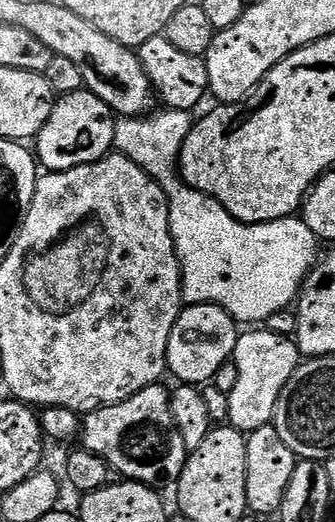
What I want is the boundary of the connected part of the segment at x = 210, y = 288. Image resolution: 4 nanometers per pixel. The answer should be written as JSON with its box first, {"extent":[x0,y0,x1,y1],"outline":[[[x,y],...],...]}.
{"extent":[113,111,319,326],"outline":[[[160,111],[118,119],[115,123],[113,148],[122,156],[136,158],[142,170],[163,189],[169,199],[171,238],[181,267],[182,301],[186,305],[214,304],[225,310],[241,326],[264,325],[271,318],[271,314],[286,311],[296,301],[301,283],[319,259],[317,236],[311,234],[311,226],[307,226],[307,222],[296,215],[275,222],[244,224],[227,214],[227,210],[223,210],[223,206],[215,198],[187,186],[179,171],[179,157],[183,142],[193,129],[194,113]]]}

